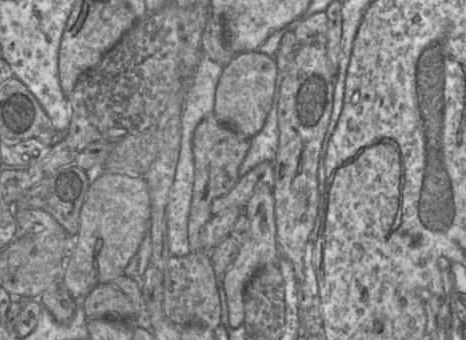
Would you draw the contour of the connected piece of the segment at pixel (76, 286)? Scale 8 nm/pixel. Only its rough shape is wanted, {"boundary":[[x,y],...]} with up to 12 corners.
{"boundary":[[103,172],[80,211],[74,299],[123,274],[149,233],[143,177]]}

